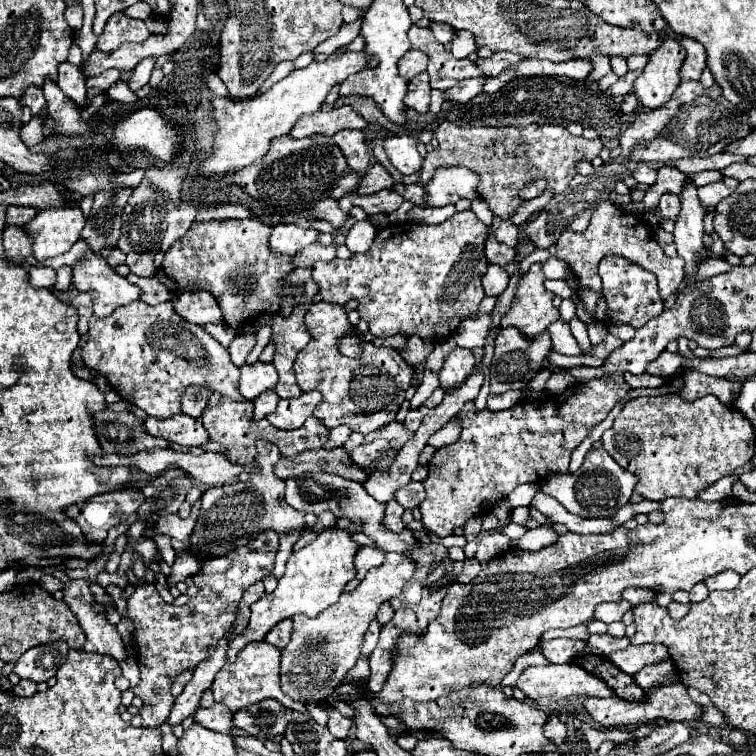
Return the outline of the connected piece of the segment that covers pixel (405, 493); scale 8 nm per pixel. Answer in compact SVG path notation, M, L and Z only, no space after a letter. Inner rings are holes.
M409 483L405 489L399 489L395 493L395 499L407 509L419 507L421 501L425 499L425 489L421 483Z

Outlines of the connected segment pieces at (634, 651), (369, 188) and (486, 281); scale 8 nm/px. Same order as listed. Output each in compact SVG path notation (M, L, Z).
M661 643L629 645L625 651L617 651L617 653L609 655L609 661L627 675L635 675L645 665L653 665L653 663L667 661L667 659L669 659L669 651Z
M375 163L361 179L359 187L355 189L357 195L373 195L379 193L383 189L391 189L393 187L393 177L385 171L385 167L381 167L379 163Z
M489 265L485 277L483 277L483 289L485 289L485 295L491 295L491 297L499 297L503 291L505 291L505 285L509 281L509 273L499 267L499 265Z

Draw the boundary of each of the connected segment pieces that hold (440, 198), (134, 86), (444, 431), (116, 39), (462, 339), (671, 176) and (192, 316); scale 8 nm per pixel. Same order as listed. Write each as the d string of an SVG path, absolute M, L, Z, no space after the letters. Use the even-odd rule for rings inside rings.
M439 167L433 179L423 187L427 197L427 207L443 207L447 203L455 203L459 197L475 199L477 175L465 167Z
M145 59L145 61L141 61L141 63L133 69L133 77L131 77L131 81L129 81L129 87L131 87L133 93L135 93L137 89L141 89L141 87L149 81L153 67L155 67L155 59Z
M453 417L445 427L441 427L433 437L429 437L427 445L433 445L437 449L441 447L447 447L447 445L453 445L453 441L459 439L461 435L461 417Z
M115 13L109 17L103 35L97 41L97 49L111 53L125 41L143 41L143 37L149 35L143 21L135 21L125 17L123 13Z
M481 315L479 319L465 319L453 333L453 339L459 347L475 349L485 343L485 329L489 329L489 315Z
M663 165L659 167L659 173L657 173L657 181L653 183L653 187L645 193L645 197L642 201L645 205L645 211L652 213L653 209L658 206L659 197L663 193L673 193L677 197L681 197L685 185L691 181L691 175L685 175L681 173L675 165Z
M187 291L173 297L175 313L179 313L189 323L207 325L223 323L223 313L217 299L209 291Z

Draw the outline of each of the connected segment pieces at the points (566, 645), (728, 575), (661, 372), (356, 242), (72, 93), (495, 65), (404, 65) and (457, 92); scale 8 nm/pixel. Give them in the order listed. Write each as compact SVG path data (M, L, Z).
M551 639L541 643L541 651L549 659L549 663L567 663L585 647L587 641L581 639Z
M727 569L727 571L721 571L717 575L711 575L705 579L705 585L713 591L713 589L735 589L737 583L740 582L741 576L737 575L735 571Z
M663 351L655 361L651 361L647 365L647 373L649 375L657 375L657 377L671 377L679 371L679 367L683 365L683 357L677 355L677 353L669 353L669 351Z
M357 221L351 227L351 231L347 233L345 245L349 247L351 253L365 253L373 243L375 233L377 233L377 229L369 221Z
M67 61L59 63L59 75L57 75L57 85L61 87L61 91L71 99L75 101L77 107L87 107L87 99L85 99L85 93L87 93L87 87L85 87L85 77L81 75L79 67L77 65L71 65Z
M497 51L497 53L493 53L489 59L477 59L477 67L483 71L483 75L495 77L495 75L499 75L505 67L515 65L519 59L523 59L523 57L513 55L513 53L505 53L505 51Z
M411 49L411 51L407 51L407 53L399 59L399 75L401 75L405 81L409 81L411 77L419 75L421 71L425 71L427 61L429 61L429 59L425 57L425 53Z
M469 77L465 81L459 81L455 87L445 91L445 99L449 99L451 103L467 103L471 97L483 91L485 79L487 77Z

